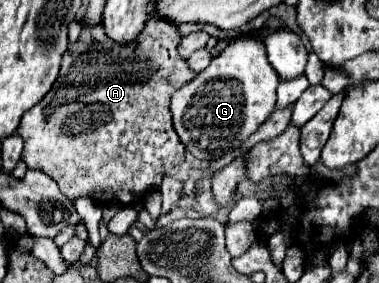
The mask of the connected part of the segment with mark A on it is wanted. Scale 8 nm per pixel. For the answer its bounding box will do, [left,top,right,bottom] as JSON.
[18,19,194,207]

